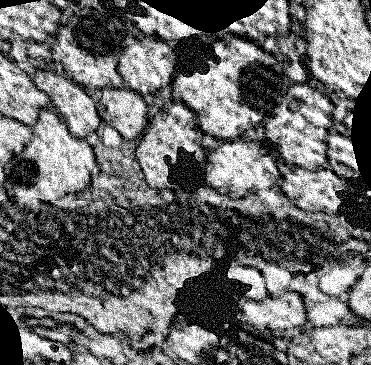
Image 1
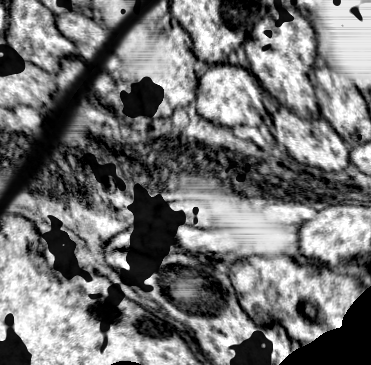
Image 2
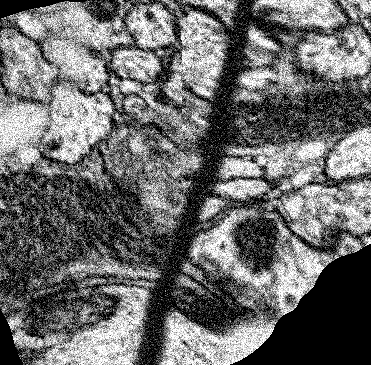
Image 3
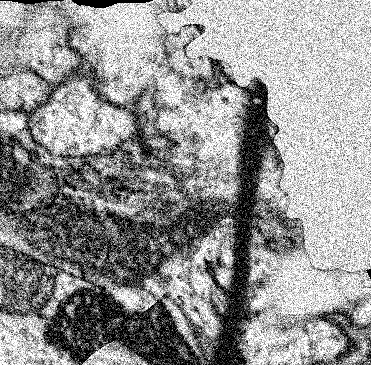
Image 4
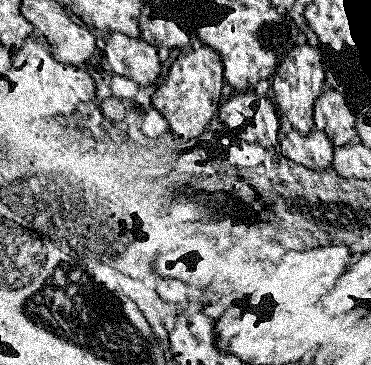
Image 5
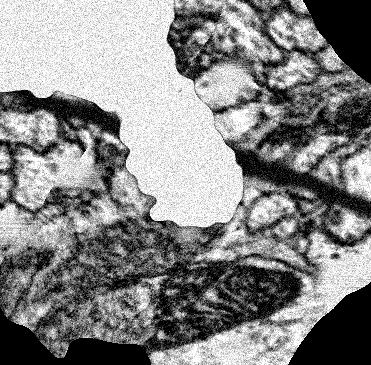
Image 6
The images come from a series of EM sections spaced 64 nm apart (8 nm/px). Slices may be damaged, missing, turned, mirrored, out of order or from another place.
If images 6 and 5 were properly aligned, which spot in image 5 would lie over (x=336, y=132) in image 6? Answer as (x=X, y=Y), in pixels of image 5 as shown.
(x=303, y=227)

